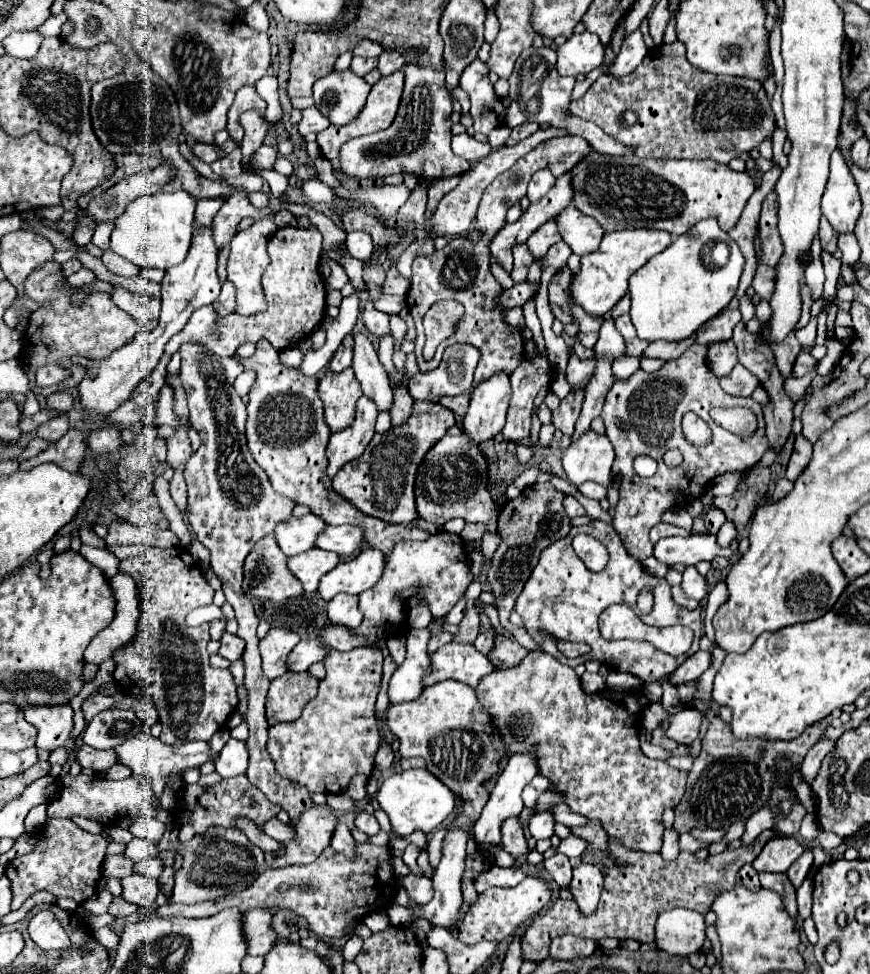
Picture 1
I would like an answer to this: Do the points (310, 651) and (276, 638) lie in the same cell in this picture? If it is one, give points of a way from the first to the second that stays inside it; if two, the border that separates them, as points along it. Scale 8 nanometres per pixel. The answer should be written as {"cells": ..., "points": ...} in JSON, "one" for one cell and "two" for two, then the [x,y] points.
{"cells":"two","points":[[288,672],[286,662],[289,653],[291,653],[291,651],[295,648],[295,645],[297,645],[297,643],[299,643],[300,640]]}

